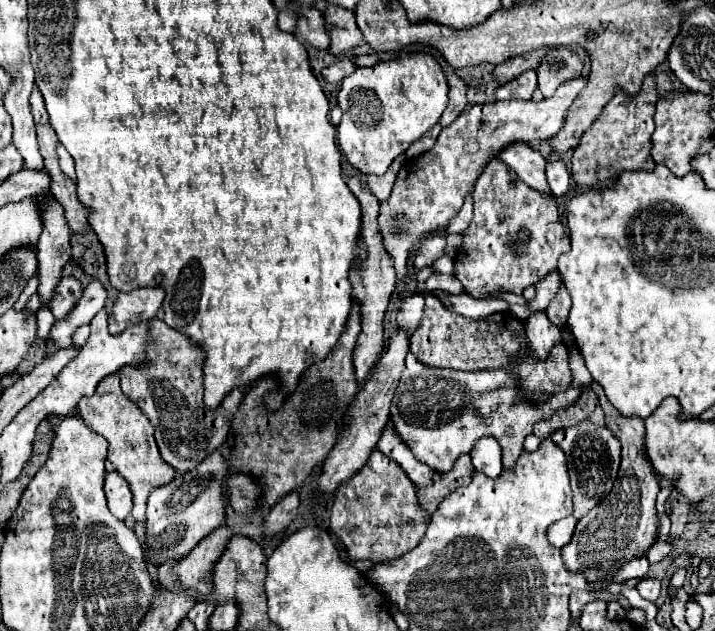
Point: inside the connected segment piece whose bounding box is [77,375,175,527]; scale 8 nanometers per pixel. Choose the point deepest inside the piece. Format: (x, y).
(132, 449)

